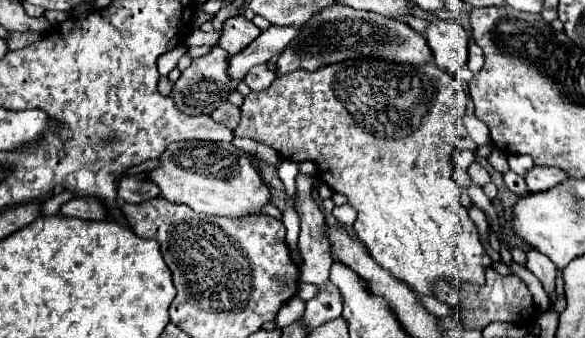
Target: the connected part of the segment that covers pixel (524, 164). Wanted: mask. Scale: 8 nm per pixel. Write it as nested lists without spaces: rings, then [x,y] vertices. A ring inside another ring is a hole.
[[[510,155],[508,163],[510,163],[510,169],[514,173],[518,173],[520,177],[524,177],[532,169],[532,165],[534,165],[532,157],[528,157],[528,155]]]

